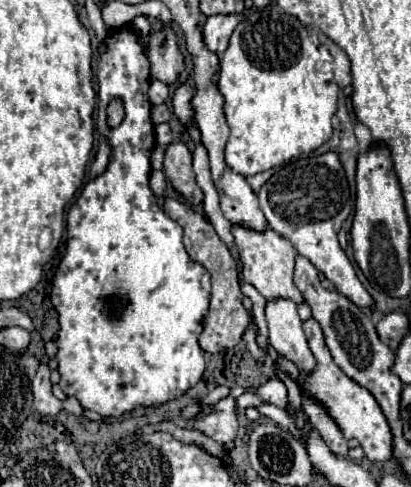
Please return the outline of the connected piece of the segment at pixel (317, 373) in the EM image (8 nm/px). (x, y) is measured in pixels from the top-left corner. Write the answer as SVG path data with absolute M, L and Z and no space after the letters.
M312 317L308 321L302 321L302 329L306 333L310 351L316 359L316 367L310 373L302 373L292 361L284 359L278 355L278 367L284 375L288 375L292 381L298 383L302 395L316 399L320 405L324 405L324 411L336 421L336 425L340 425L340 431L344 435L344 439L358 439L366 457L370 461L390 461L392 459L392 433L388 427L388 421L380 409L380 405L376 403L376 399L372 397L372 393L368 389L364 389L362 385L356 385L356 381L352 381L332 359L330 349L326 347L324 341L324 333L320 329L320 323Z

